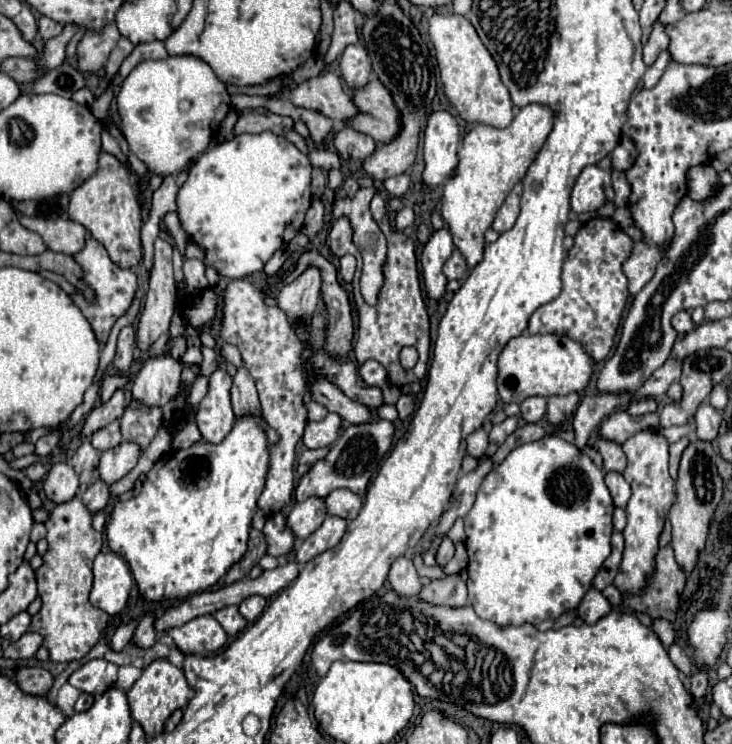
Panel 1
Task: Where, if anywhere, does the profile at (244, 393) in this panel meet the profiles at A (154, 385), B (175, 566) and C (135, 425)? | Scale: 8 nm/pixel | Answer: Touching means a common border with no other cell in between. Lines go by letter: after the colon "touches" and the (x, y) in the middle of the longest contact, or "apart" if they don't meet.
A: apart
B: touches (248, 414)
C: apart

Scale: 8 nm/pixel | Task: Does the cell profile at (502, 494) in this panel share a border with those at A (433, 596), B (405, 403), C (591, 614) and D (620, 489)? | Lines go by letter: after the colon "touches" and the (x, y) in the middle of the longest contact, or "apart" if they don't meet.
A: touches (467, 592)
B: apart
C: touches (583, 597)
D: touches (608, 490)

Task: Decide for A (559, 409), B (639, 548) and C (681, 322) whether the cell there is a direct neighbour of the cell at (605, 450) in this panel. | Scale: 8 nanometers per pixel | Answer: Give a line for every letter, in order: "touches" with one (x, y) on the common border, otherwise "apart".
A: apart
B: touches (625, 458)
C: apart

